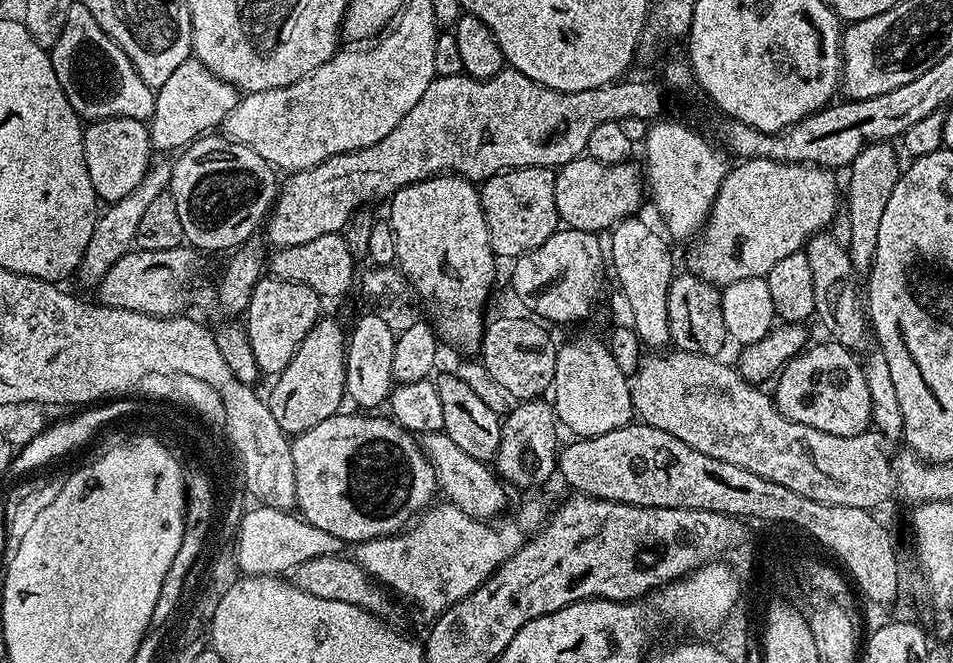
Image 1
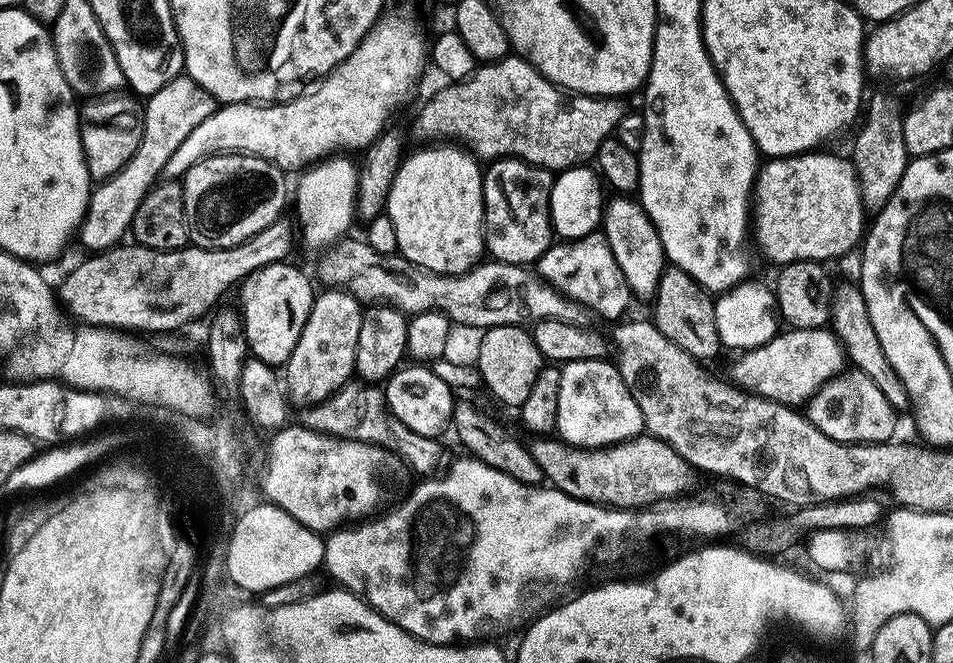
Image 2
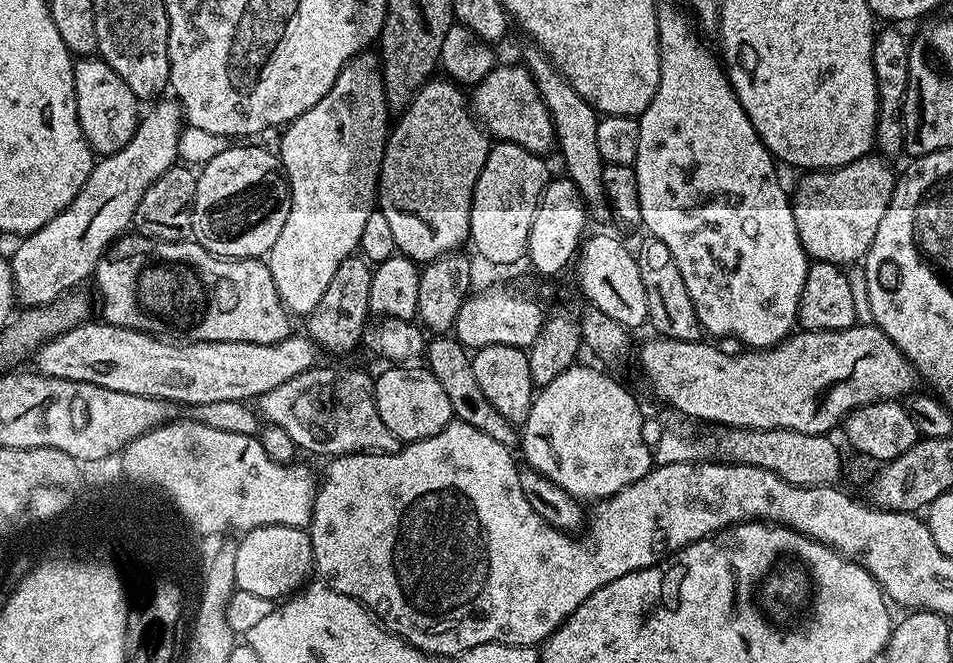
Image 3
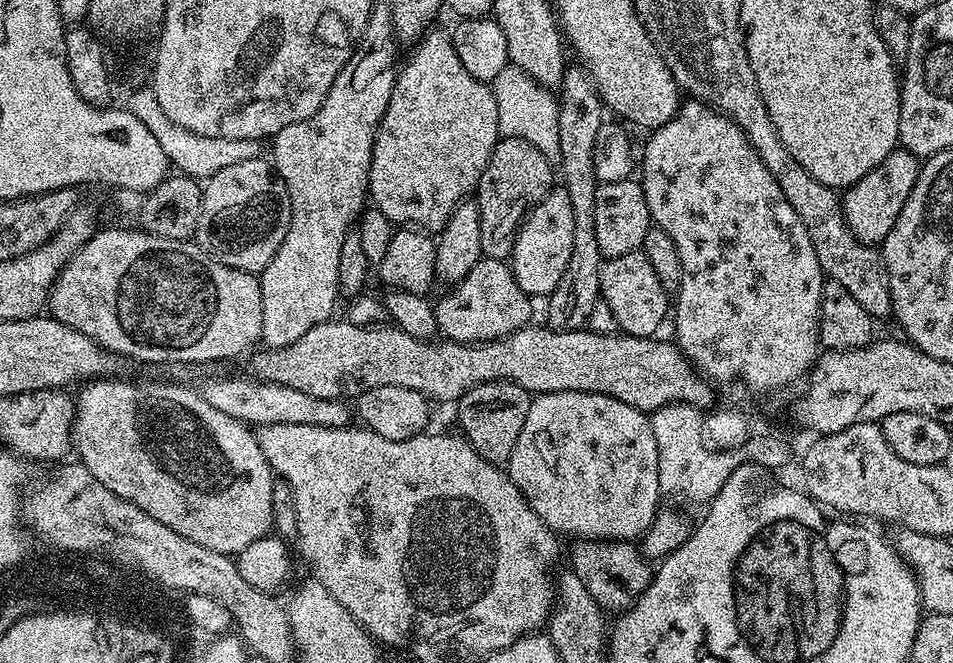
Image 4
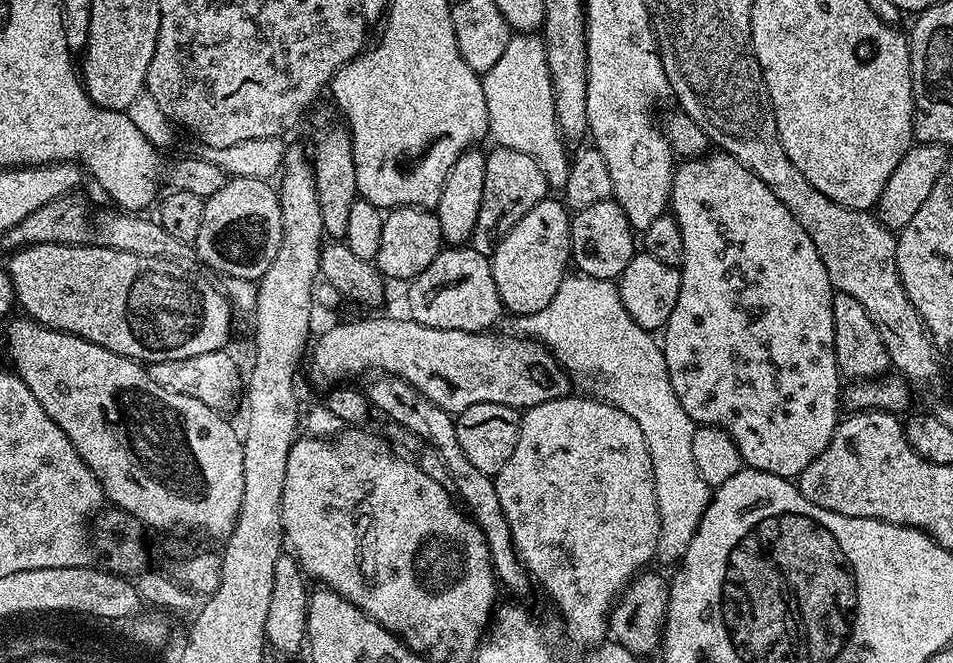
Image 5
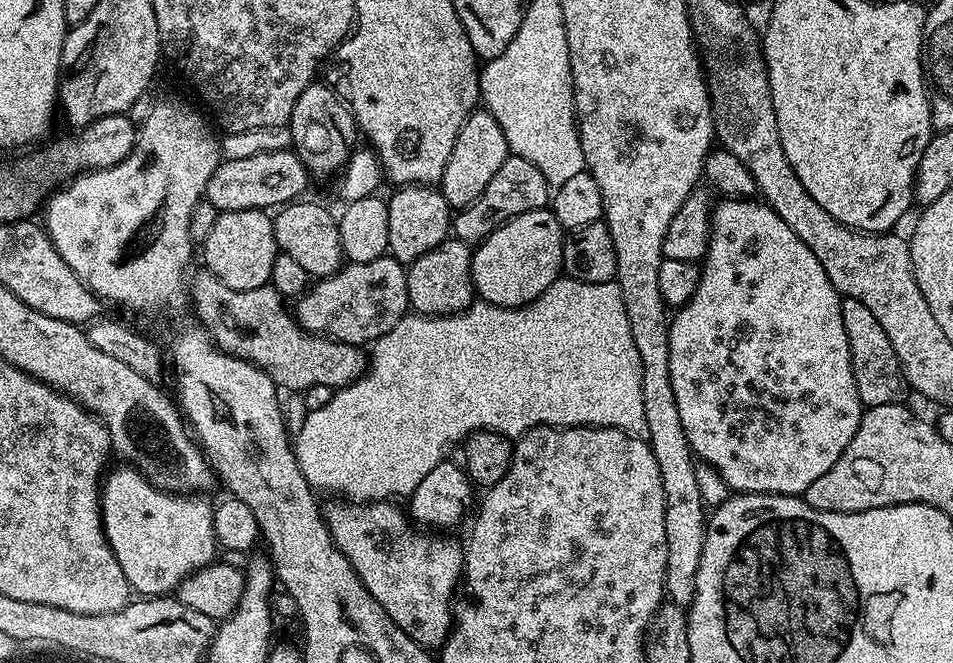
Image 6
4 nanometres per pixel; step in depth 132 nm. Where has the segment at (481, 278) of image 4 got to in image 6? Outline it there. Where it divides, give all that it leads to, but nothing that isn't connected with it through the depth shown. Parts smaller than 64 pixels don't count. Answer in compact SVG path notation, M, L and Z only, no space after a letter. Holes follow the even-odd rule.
M455 238L442 241L434 250L407 265L408 302L413 313L421 316L453 316L474 302L472 287L473 249Z

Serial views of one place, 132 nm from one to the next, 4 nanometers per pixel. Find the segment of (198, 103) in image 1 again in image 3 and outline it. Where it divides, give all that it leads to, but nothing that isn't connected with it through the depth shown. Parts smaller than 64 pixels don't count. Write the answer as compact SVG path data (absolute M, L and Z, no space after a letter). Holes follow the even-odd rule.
M167 98L168 100L161 99L159 102L153 103L152 108L143 113L140 117L140 122L136 126L136 133L134 138L130 138L130 142L126 142L126 146L122 146L122 150L118 150L114 154L97 159L92 165L92 173L90 178L86 178L86 182L82 186L82 190L78 190L78 194L74 198L74 202L70 202L70 206L66 206L66 210L59 212L50 222L46 222L46 226L42 226L36 232L31 232L29 236L23 237L19 241L20 244L13 252L10 252L10 263L12 266L12 281L16 284L16 304L24 308L37 308L38 306L46 306L50 302L54 302L59 296L64 295L65 292L73 291L84 279L91 277L96 271L96 263L102 258L102 254L108 247L111 246L115 240L120 239L132 228L132 219L138 210L138 202L142 202L142 194L146 194L146 190L150 190L150 186L154 182L158 182L158 178L162 178L162 174L166 174L166 170L170 170L178 160L178 142L180 141L180 133L186 127L186 121L182 115L182 109L175 99Z

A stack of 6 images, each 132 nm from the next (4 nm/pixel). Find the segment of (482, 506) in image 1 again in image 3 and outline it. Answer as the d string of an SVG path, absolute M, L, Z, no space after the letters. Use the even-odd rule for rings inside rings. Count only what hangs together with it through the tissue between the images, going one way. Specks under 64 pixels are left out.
M314 366L310 370L282 382L274 390L262 394L258 398L258 412L271 425L281 427L290 436L301 453L313 452L316 456L331 458L333 456L349 456L355 452L397 452L401 441L397 440L390 430L386 430L386 422L378 418L378 406L374 395L374 380L364 372L340 372L335 376L328 368Z

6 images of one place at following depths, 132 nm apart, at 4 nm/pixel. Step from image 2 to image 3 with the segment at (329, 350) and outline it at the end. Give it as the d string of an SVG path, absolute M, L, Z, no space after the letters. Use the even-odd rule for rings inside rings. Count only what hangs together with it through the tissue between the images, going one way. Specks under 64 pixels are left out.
M356 254L348 256L342 265L338 266L337 273L330 278L321 301L306 318L306 332L314 344L332 352L346 352L359 345L364 327L370 318L369 294L372 273L371 265Z

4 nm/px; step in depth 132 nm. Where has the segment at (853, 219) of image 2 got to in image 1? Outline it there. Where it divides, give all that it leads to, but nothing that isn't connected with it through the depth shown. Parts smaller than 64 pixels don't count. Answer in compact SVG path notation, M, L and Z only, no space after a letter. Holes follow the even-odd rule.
M740 160L737 165L737 168L736 165L729 167L726 178L714 198L714 206L710 210L707 222L704 223L703 228L700 229L695 239L687 245L687 248L689 247L688 264L686 264L687 271L717 286L741 282L742 279L767 277L768 272L774 270L774 265L782 262L782 258L786 258L786 254L794 254L801 251L813 236L823 233L831 225L838 215L836 203L839 200L841 203L842 200L841 193L840 196L836 193L837 173L827 168L820 168L817 164L787 164L786 162L774 162L773 160Z

